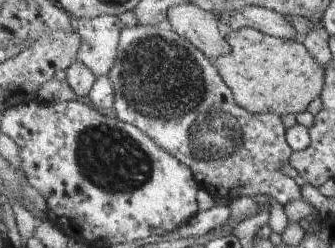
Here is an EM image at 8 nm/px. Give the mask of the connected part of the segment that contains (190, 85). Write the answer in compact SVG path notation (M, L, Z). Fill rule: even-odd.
M141 24L126 27L120 37L120 48L118 51L119 59L114 65L114 68L110 71L109 75L116 88L116 102L114 109L117 117L128 124L133 124L142 129L147 135L150 135L162 148L167 149L174 156L177 156L183 163L186 163L193 170L195 179L199 185L202 185L204 189L209 191L216 191L213 193L215 197L221 197L222 199L229 200L243 200L245 197L264 194L265 196L271 196L276 199L282 206L293 199L302 199L302 189L291 177L287 177L284 172L284 166L290 165L290 159L294 150L287 141L286 133L288 129L285 129L283 125L283 119L279 117L278 127L273 123L265 123L261 119L261 115L255 114L240 106L236 97L234 96L234 90L227 85L227 82L223 79L222 74L217 68L216 63L212 62L209 58L209 54L202 51L193 44L187 38L179 36L176 31L169 25L157 25L150 26L149 24L142 26Z

